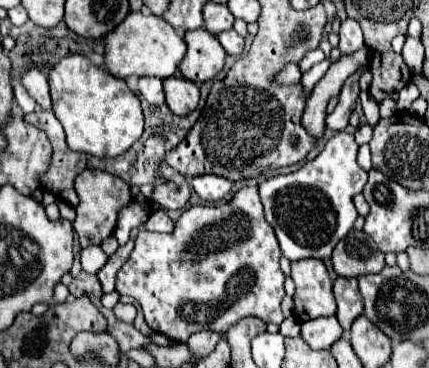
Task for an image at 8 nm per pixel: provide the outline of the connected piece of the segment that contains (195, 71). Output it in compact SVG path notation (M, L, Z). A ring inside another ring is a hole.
M196 29L184 33L184 41L188 45L188 53L178 67L182 77L192 83L214 79L222 71L226 61L226 53L224 49L220 49L216 37L210 35L206 29Z

